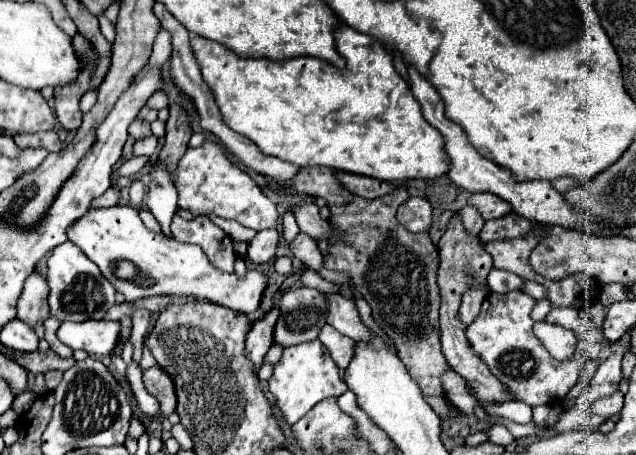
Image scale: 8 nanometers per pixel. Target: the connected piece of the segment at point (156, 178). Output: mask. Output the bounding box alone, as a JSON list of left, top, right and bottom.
[145,160,177,238]

